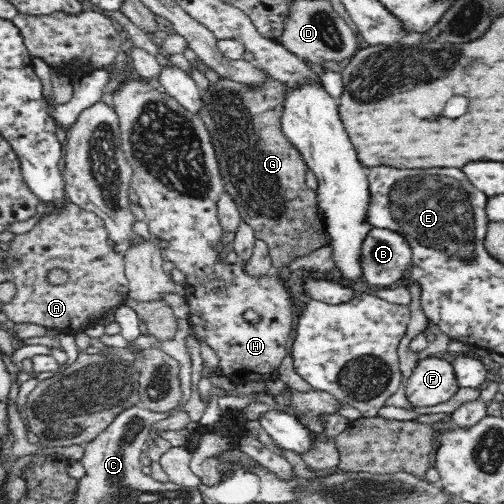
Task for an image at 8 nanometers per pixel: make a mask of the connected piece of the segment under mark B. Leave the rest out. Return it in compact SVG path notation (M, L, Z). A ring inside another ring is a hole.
M372 228L360 246L360 269L367 287L385 288L402 281L411 266L410 245L396 232Z

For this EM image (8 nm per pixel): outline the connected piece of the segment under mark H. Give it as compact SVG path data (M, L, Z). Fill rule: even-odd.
M136 71L128 72L127 77L125 77L123 81L119 82L117 89L113 92L112 104L114 110L118 113L121 147L124 156L126 157L126 161L128 161L128 164L132 169L131 179L129 180L131 184L130 188L138 197L138 206L142 208L146 218L148 219L150 233L155 237L166 240L170 243L169 249L166 251L160 250L160 253L163 254L165 261L170 260L171 262L174 262L175 267L180 269L180 271L186 275L186 282L183 287L185 288L185 299L189 304L189 317L187 320L192 327L193 336L199 341L206 341L206 343L208 343L208 345L217 352L220 358L218 372L224 376L228 376L234 382L243 383L247 380L272 380L277 376L282 358L288 354L288 336L290 336L290 332L292 332L292 324L296 324L295 314L298 310L292 310L292 305L290 305L292 304L292 301L290 301L290 297L288 297L288 291L286 291L286 288L280 279L276 280L272 278L276 275L273 274L273 271L264 277L251 278L244 274L244 266L246 265L242 262L238 262L234 265L227 265L224 264L224 261L217 261L219 253L214 253L212 248L217 244L220 236L222 235L222 227L220 227L220 219L218 219L217 203L224 190L222 179L220 178L220 171L218 170L216 155L206 125L203 124L202 119L196 113L184 108L178 100L176 100L172 95L169 95L166 91L161 92L158 88L154 88L154 86L152 86L152 84L150 84L150 82L148 82L144 77L140 77L139 80L134 79L134 77L130 77L136 73ZM258 306L262 306L264 310L259 311ZM248 310L254 310L263 318L258 320L256 323L248 321L248 319L244 317L244 314L246 314Z

